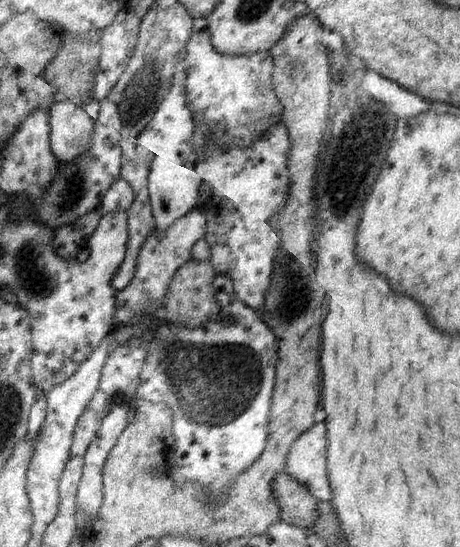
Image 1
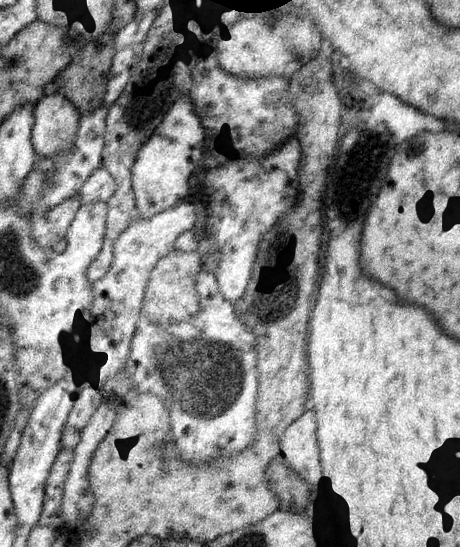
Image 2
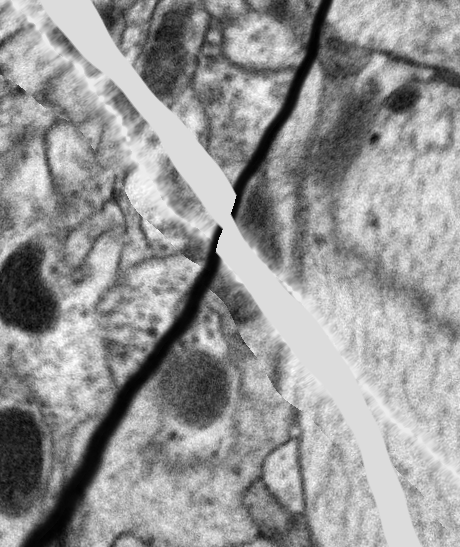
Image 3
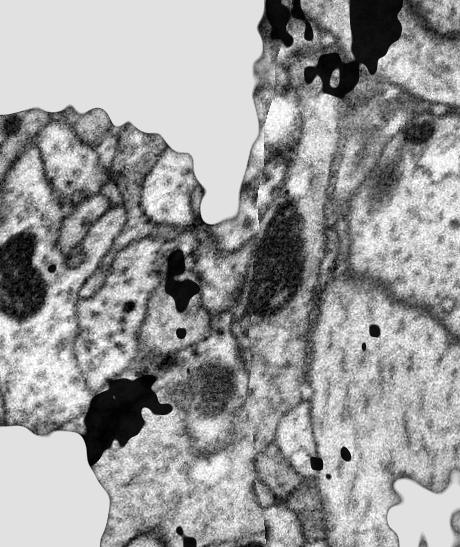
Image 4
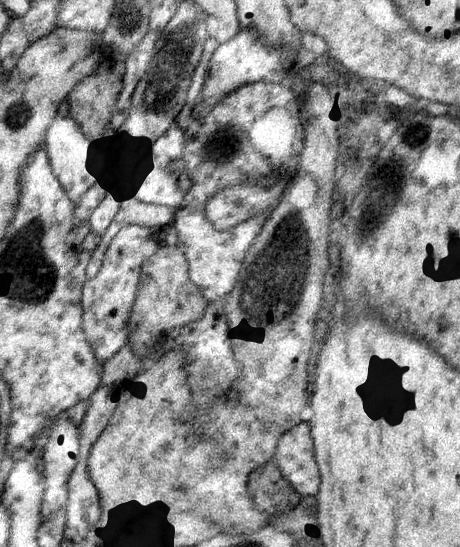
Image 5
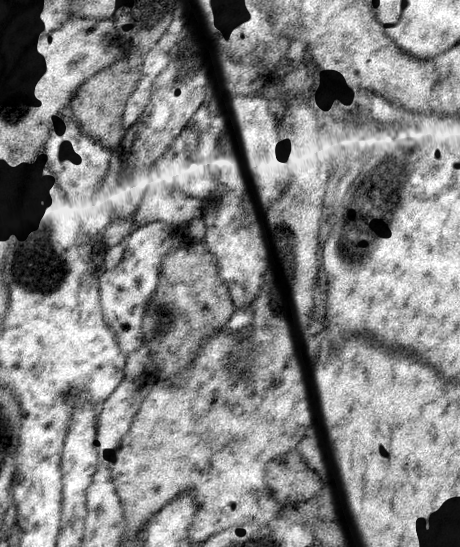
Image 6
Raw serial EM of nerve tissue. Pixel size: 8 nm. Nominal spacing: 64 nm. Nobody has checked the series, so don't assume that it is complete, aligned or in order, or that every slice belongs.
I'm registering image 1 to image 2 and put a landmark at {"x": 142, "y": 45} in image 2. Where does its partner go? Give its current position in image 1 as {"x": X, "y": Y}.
{"x": 134, "y": 42}

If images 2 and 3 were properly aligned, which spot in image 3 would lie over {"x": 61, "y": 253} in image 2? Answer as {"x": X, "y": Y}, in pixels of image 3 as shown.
{"x": 75, "y": 282}

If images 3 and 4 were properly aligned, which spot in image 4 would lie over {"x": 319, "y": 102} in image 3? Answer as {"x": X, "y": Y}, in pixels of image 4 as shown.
{"x": 335, "y": 118}

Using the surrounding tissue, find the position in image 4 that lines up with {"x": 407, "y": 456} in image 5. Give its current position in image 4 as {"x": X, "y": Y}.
{"x": 406, "y": 442}

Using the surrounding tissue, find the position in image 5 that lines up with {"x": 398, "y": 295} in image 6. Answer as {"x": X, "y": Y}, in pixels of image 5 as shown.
{"x": 403, "y": 290}

